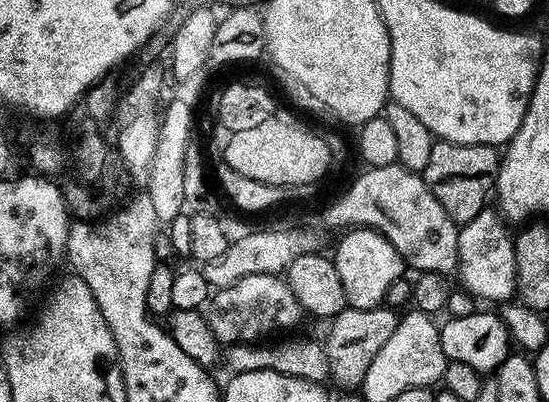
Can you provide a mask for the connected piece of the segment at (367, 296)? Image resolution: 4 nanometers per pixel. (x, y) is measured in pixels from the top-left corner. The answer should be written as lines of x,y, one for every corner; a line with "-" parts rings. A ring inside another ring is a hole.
354,227
343,232
338,246
332,252
336,271
340,271
340,283
344,283
346,303
352,309
375,309
383,304
390,288
402,277
404,262
399,251
382,233
374,228

